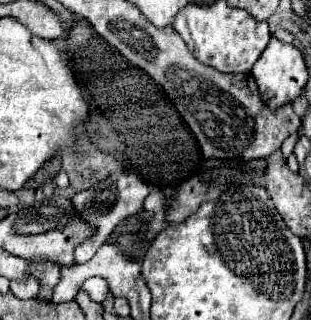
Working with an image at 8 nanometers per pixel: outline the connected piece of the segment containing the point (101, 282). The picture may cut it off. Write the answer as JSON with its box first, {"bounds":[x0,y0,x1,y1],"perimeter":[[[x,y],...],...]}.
{"bounds":[78,276,108,302],"perimeter":[[[94,276],[94,278],[88,278],[78,290],[80,290],[80,292],[88,292],[88,296],[90,296],[94,302],[102,302],[102,300],[106,298],[106,294],[108,294],[108,284],[106,284],[104,278]]]}

